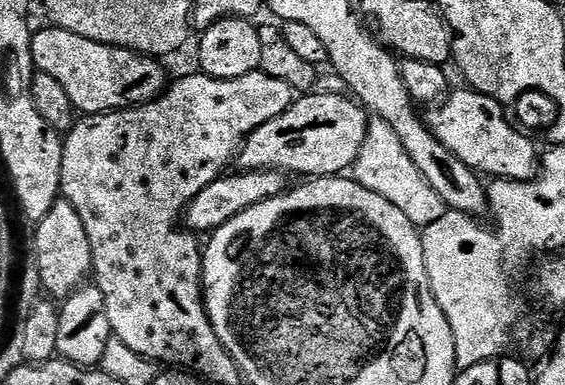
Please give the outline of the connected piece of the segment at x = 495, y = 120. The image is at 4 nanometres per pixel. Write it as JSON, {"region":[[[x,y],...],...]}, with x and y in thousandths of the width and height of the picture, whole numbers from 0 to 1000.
{"region":[[[800,234],[782,265],[758,286],[763,291],[754,291],[752,317],[773,361],[850,457],[924,468],[947,462],[958,442],[958,403],[947,395],[940,351],[890,301],[892,270],[844,234],[818,234]]]}

